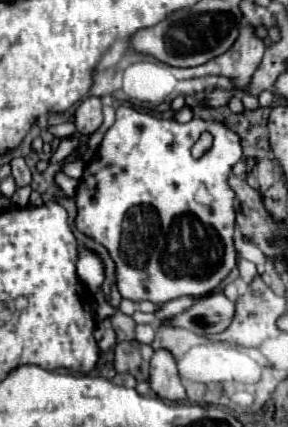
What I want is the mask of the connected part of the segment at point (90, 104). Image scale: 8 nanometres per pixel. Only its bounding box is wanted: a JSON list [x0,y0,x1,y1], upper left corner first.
[75,97,103,135]

